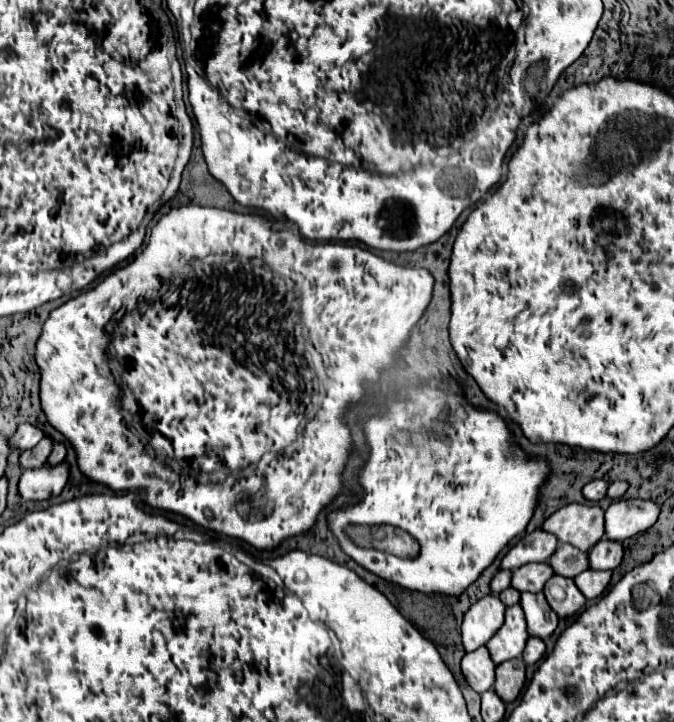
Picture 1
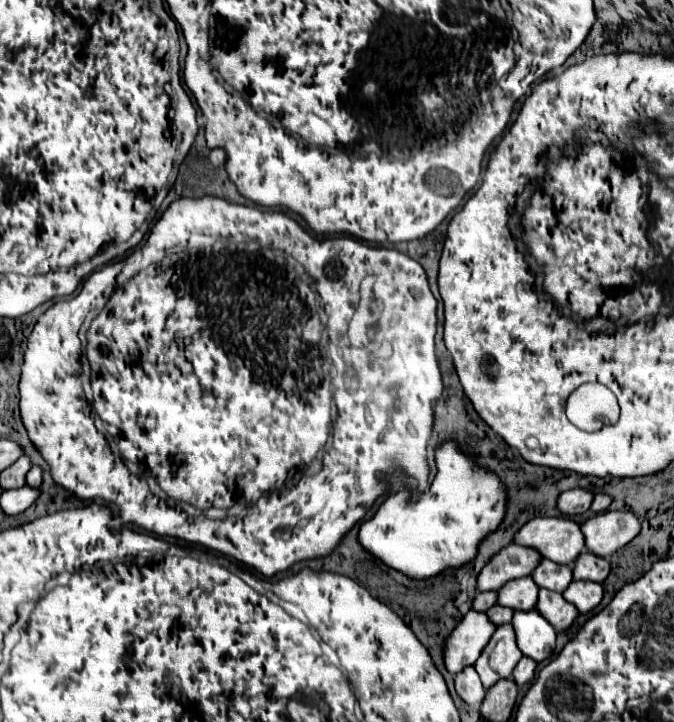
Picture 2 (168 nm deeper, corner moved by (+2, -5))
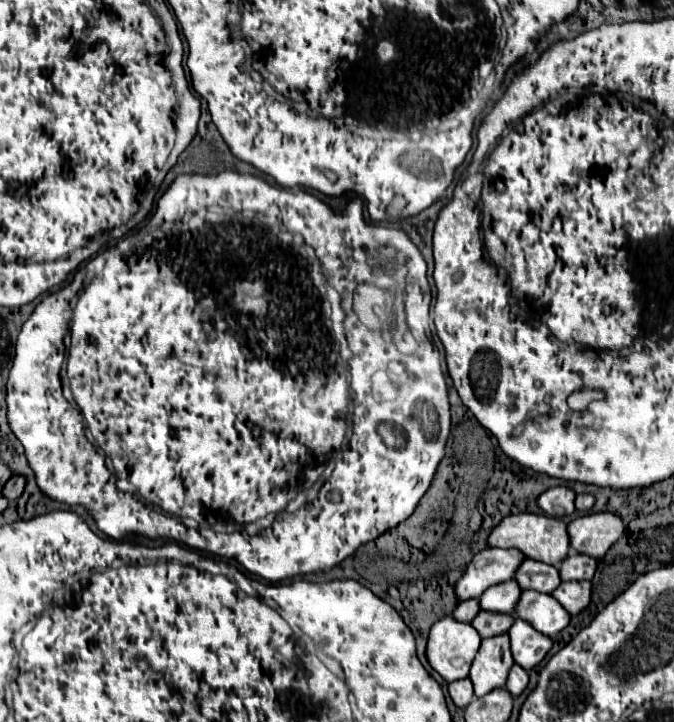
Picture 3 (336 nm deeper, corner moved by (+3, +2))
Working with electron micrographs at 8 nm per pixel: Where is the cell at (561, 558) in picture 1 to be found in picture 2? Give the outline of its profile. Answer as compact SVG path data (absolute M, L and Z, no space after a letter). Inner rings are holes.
M542 559L532 571L532 579L542 589L564 593L564 589L572 583L572 569L568 565L556 565L548 559Z

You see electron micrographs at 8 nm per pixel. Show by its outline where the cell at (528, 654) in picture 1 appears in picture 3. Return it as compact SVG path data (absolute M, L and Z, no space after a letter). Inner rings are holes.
M515 664L515 666L511 668L511 672L509 672L509 678L507 678L505 688L507 688L513 696L517 696L517 694L521 694L521 692L525 690L527 682L529 682L529 674L527 674L519 664Z

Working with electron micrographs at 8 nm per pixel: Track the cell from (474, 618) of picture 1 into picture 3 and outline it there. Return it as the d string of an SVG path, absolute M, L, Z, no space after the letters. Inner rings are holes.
M447 616L435 622L429 632L427 658L447 682L461 680L469 676L479 644L479 632L469 622L459 622L453 616Z

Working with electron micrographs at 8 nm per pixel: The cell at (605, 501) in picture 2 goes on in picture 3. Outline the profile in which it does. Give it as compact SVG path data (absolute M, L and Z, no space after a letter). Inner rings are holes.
M579 494L579 496L575 498L575 508L577 508L579 512L591 510L593 504L595 504L595 496L593 496L593 494Z

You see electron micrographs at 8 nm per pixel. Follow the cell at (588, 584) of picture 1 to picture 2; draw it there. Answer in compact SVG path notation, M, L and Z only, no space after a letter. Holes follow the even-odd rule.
M572 581L562 593L562 597L578 609L578 613L592 611L602 601L602 595L602 585L590 581Z

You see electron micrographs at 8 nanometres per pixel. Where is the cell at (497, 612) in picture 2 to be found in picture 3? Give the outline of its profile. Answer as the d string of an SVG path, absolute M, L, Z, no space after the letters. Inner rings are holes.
M481 610L473 618L471 624L477 628L481 638L489 638L489 636L497 636L497 634L507 632L513 622L515 622L515 618L511 614L495 614L489 610Z

